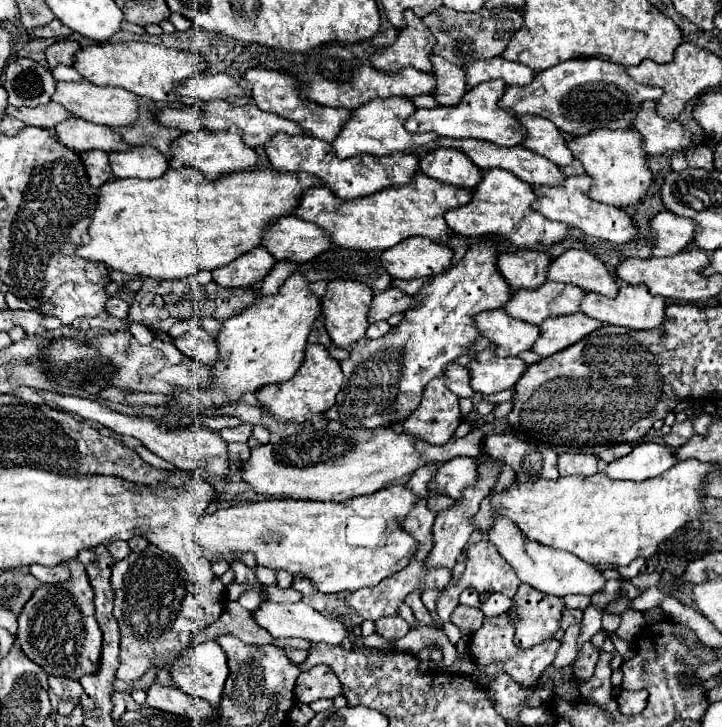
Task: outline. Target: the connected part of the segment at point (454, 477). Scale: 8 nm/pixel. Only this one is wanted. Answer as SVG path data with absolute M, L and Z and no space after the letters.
M459 456L439 466L437 474L429 480L429 492L449 496L453 500L461 500L465 488L477 484L477 462L475 458Z

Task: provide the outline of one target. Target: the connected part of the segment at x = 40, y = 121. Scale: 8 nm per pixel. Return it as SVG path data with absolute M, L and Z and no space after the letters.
M47 102L35 108L13 108L7 106L7 114L13 118L23 120L27 126L39 126L39 128L55 128L57 124L73 118L75 114L71 114L69 110L65 110L61 104L57 102Z

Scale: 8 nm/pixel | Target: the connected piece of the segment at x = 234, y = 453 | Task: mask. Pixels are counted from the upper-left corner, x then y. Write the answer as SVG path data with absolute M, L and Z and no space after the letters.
M229 443L227 448L230 460L230 473L233 474L238 469L239 462L250 457L251 449L246 443Z

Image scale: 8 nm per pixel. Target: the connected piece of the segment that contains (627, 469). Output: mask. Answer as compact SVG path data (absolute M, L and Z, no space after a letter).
M641 442L633 448L631 454L607 464L605 474L615 480L643 482L667 472L677 462L679 460L675 452L667 444Z

